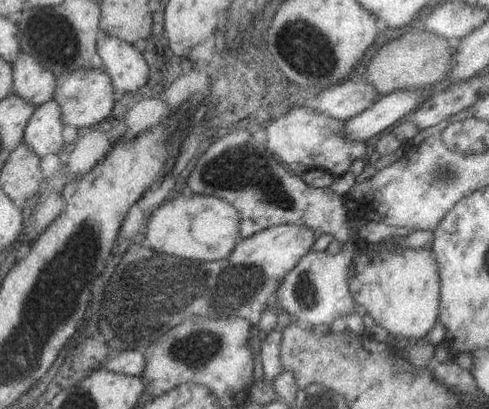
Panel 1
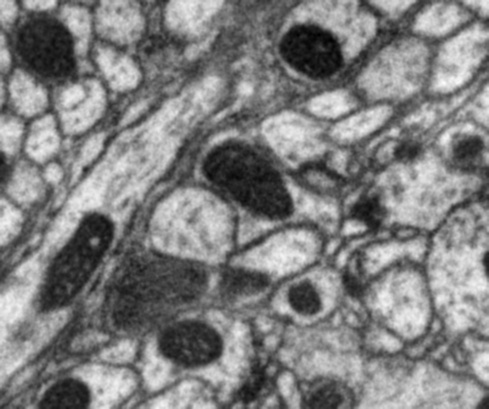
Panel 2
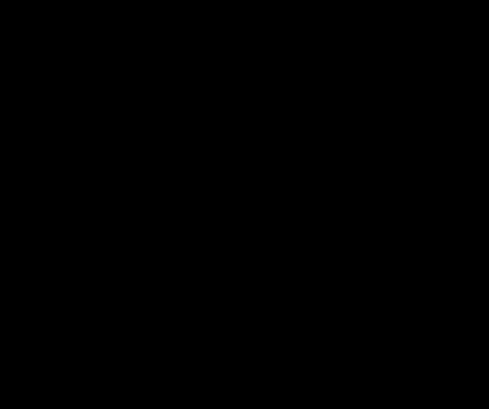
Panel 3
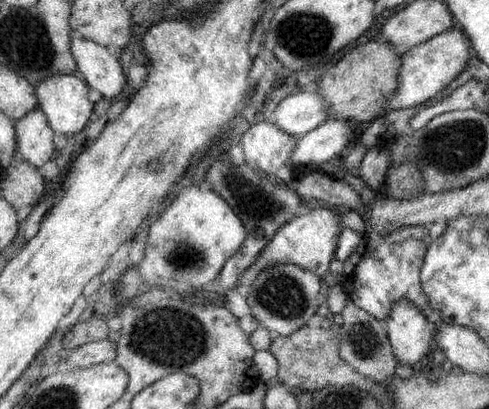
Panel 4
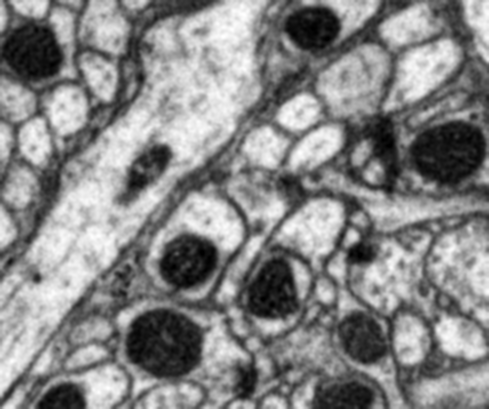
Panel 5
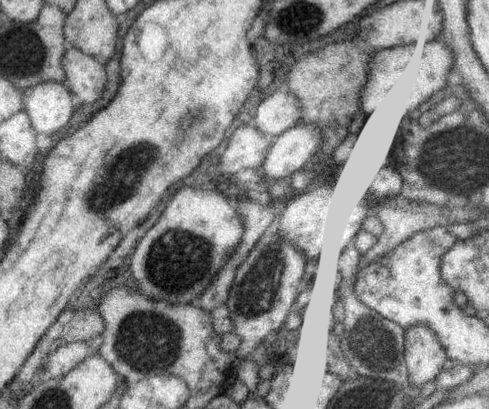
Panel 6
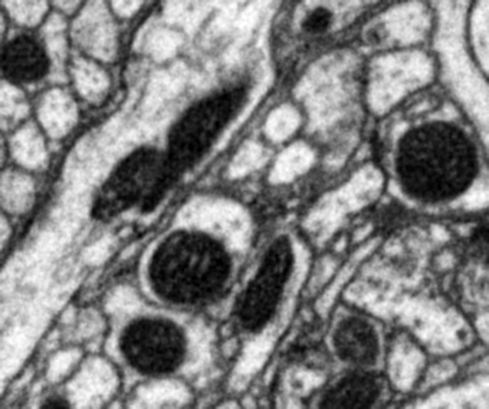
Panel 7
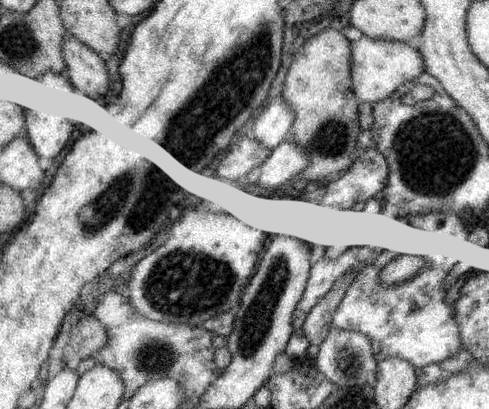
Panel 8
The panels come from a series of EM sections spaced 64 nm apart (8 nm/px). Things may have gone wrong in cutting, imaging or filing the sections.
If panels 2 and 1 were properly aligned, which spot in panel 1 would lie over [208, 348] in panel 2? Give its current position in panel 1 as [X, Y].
[203, 355]

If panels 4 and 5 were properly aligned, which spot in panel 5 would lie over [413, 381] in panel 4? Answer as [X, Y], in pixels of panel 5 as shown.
[417, 376]

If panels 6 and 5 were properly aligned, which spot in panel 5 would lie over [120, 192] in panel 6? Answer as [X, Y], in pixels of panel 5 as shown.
[131, 195]

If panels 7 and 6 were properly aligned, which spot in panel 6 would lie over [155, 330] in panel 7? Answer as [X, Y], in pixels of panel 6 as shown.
[145, 327]

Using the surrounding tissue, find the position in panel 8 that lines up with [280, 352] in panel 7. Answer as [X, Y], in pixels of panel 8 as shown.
[281, 367]

